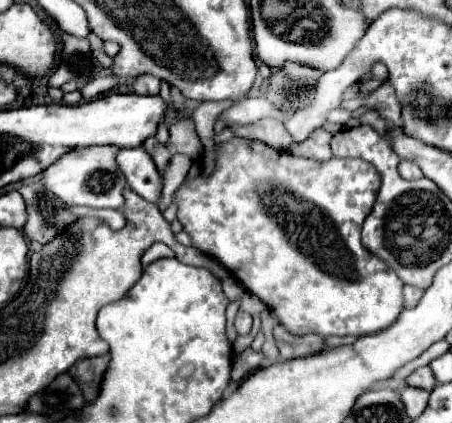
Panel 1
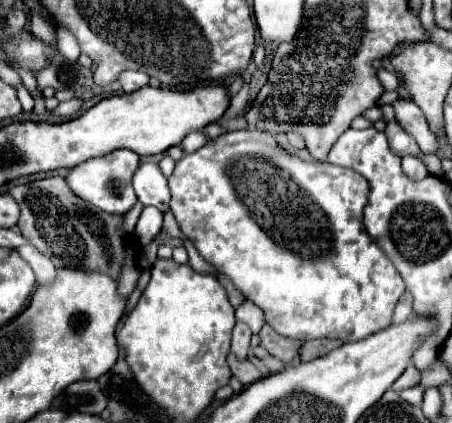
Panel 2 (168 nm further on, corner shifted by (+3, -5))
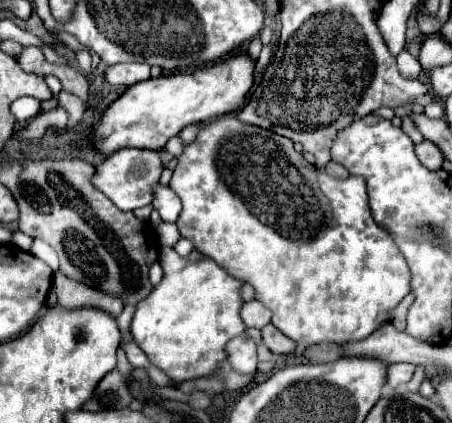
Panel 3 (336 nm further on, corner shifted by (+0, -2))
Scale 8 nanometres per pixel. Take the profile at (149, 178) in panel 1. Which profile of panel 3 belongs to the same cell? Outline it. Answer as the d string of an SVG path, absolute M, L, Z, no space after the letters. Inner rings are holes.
M162 183L154 185L154 199L152 199L152 207L160 213L162 221L174 223L178 219L178 213L182 209L178 195L174 195L174 191Z

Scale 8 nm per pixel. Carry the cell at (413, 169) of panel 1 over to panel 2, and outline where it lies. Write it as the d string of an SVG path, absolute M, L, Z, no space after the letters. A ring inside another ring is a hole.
M405 156L403 158L403 170L405 170L405 174L409 178L417 178L417 180L421 180L421 178L425 178L429 174L423 160L417 158L417 156Z

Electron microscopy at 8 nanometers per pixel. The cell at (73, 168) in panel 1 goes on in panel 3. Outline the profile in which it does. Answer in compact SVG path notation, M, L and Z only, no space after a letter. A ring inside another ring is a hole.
M120 149L106 157L100 165L96 165L96 171L92 175L92 185L102 191L116 207L122 211L134 211L138 207L144 207L152 199L152 183L160 179L164 165L160 161L158 151L150 149Z

